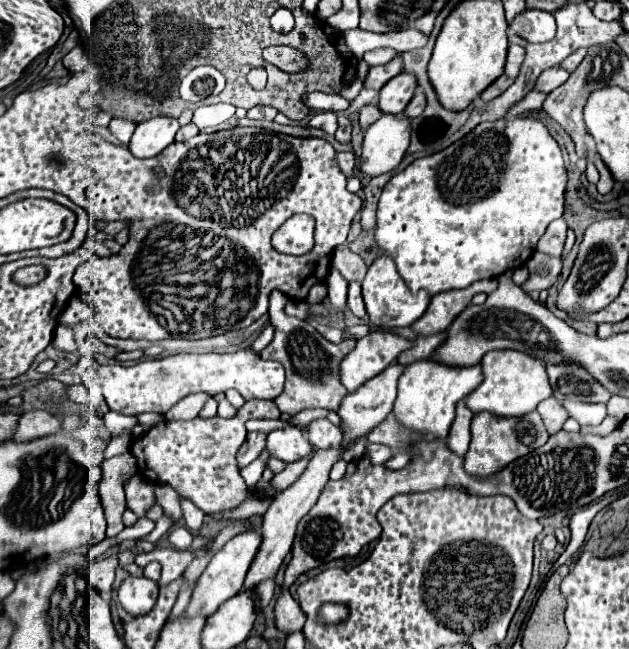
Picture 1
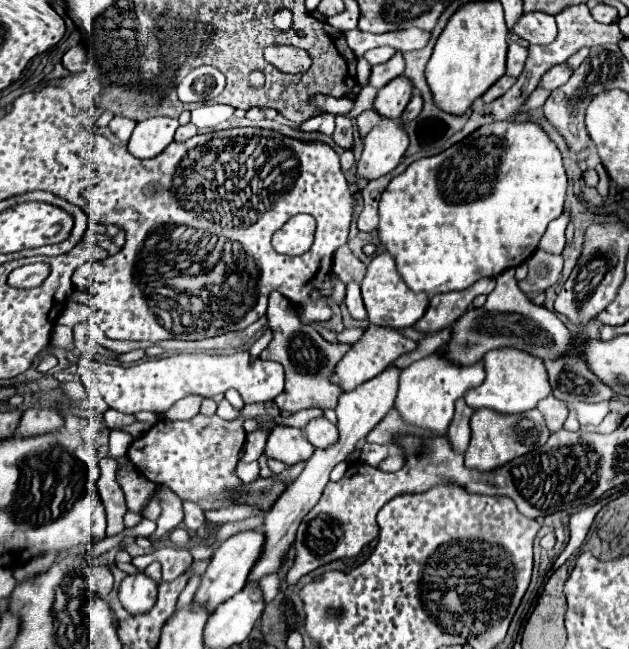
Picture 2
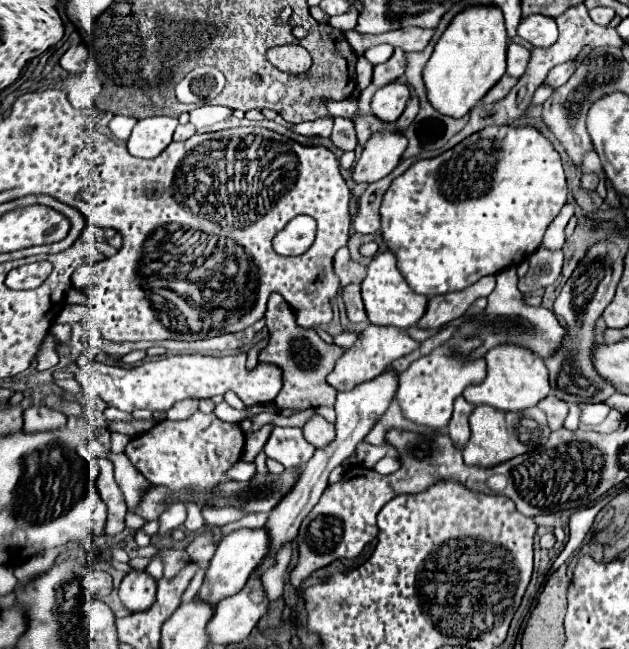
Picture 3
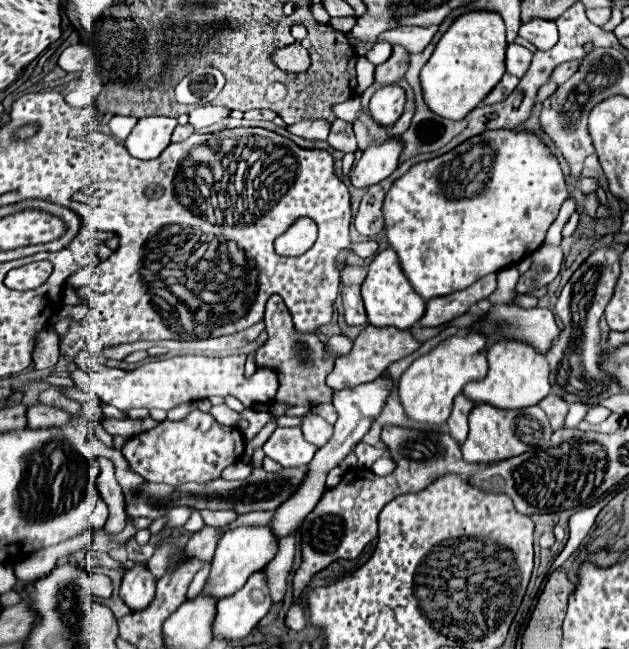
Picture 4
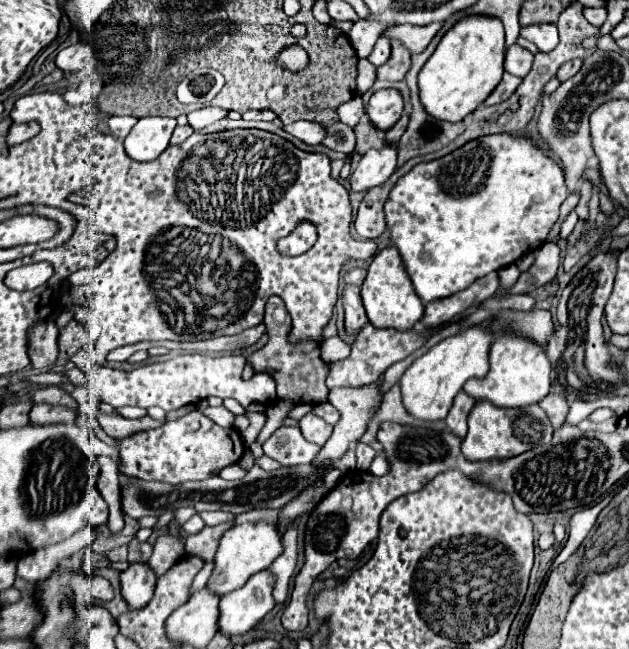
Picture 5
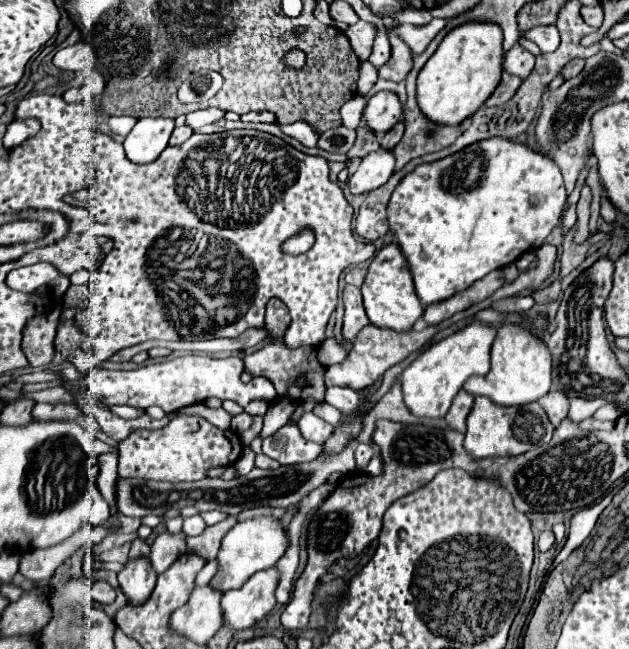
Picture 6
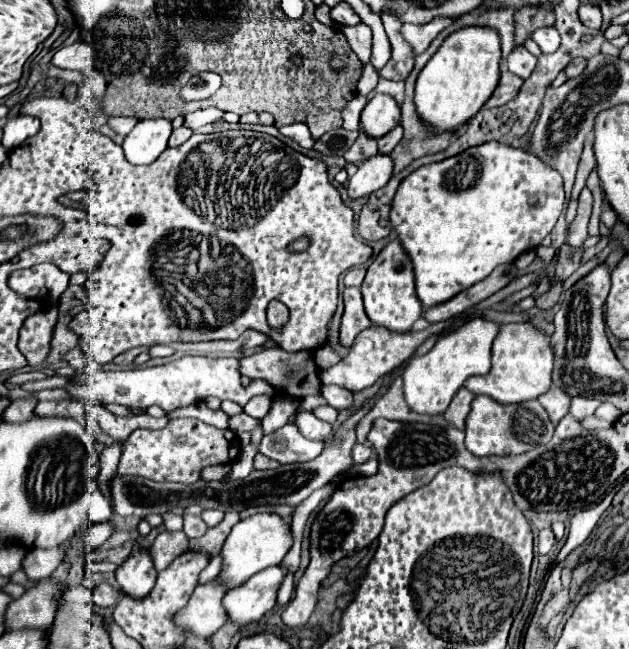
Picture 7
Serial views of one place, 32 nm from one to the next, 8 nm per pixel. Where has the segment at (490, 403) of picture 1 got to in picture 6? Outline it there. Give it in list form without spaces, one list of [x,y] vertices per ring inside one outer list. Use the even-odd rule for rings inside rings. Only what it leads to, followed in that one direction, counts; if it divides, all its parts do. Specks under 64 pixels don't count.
[[[504,324],[498,328],[490,350],[490,372],[486,376],[474,376],[466,380],[464,390],[472,396],[486,396],[498,406],[522,406],[540,400],[550,390],[550,368],[552,360],[544,342],[530,334],[524,326]]]

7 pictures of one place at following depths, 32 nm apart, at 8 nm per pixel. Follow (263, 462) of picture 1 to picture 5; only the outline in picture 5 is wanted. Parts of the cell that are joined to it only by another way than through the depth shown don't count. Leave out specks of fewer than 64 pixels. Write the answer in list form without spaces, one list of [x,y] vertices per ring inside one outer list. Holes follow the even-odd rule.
[[[232,464],[232,466],[228,466],[228,468],[224,468],[224,470],[220,472],[220,478],[224,478],[224,480],[238,480],[238,478],[242,478],[246,472],[248,472],[248,470],[244,470],[240,464]]]

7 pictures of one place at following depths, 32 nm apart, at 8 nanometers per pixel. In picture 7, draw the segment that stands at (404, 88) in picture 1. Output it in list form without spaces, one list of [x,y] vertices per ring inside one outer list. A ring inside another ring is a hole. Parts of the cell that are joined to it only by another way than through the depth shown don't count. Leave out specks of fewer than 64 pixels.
[[[376,94],[362,110],[360,122],[368,136],[380,138],[400,122],[400,104],[388,94]]]

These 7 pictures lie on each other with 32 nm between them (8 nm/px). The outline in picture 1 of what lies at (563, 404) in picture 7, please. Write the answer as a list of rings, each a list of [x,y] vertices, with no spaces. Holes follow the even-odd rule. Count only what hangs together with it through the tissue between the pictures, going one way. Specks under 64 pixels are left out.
[[[546,398],[538,404],[538,414],[544,420],[544,426],[548,430],[548,434],[556,434],[562,430],[562,424],[568,420],[566,410],[562,408],[562,404],[556,398]]]

